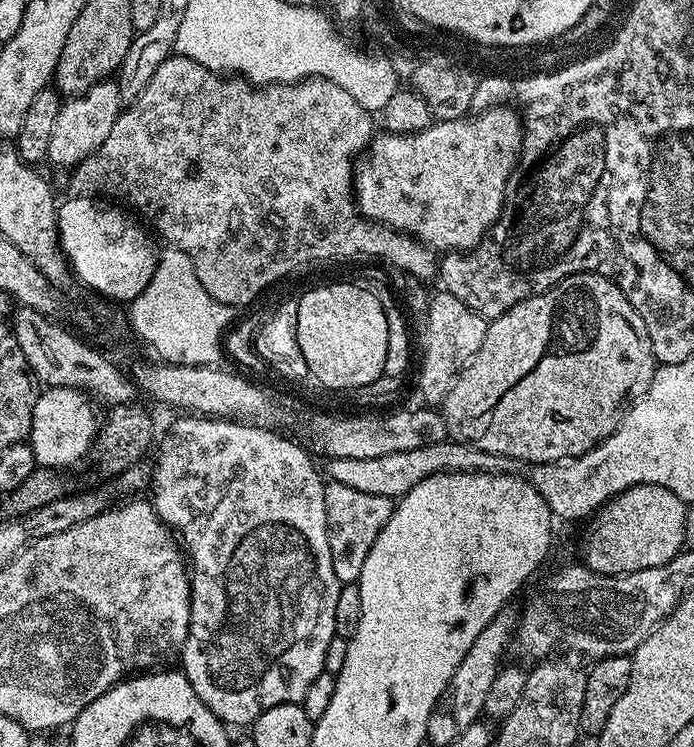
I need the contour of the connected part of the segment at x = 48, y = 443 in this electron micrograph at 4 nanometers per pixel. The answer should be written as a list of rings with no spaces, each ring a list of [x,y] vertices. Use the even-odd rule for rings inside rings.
[[[45,387],[43,391],[37,395],[32,411],[32,454],[39,467],[69,470],[91,453],[98,416],[96,420],[93,401],[79,388]]]

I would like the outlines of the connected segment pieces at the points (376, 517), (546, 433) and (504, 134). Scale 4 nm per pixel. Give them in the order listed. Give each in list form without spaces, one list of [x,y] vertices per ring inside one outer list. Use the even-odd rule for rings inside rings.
[[[328,480],[324,485],[326,494],[326,530],[330,538],[330,562],[334,562],[334,574],[338,574],[341,585],[357,583],[362,574],[362,566],[366,566],[366,554],[370,554],[370,546],[374,546],[374,538],[386,526],[394,507],[393,497],[382,494],[362,494],[362,490],[353,490],[350,486],[342,486],[342,482]]]
[[[579,272],[573,276],[567,276],[560,280],[550,290],[546,290],[537,296],[526,298],[518,302],[506,314],[499,316],[497,320],[489,323],[486,330],[486,338],[482,338],[482,346],[473,354],[471,360],[464,365],[456,381],[450,386],[442,405],[444,425],[448,436],[459,437],[461,432],[463,443],[472,444],[478,450],[489,452],[495,456],[505,456],[508,460],[519,462],[525,460],[528,466],[534,464],[553,464],[559,460],[572,460],[576,456],[586,454],[591,448],[595,448],[620,424],[620,418],[627,405],[637,400],[654,378],[657,370],[656,359],[650,346],[650,338],[646,334],[646,326],[630,306],[630,302],[622,294],[619,285],[612,283],[604,276],[597,276],[594,272]]]
[[[512,106],[496,107],[500,108],[488,108],[485,112],[480,113],[477,111],[475,114],[465,116],[463,120],[438,120],[421,132],[398,134],[397,132],[381,131],[379,134],[373,135],[372,141],[369,142],[367,148],[354,161],[352,190],[360,215],[376,224],[392,228],[395,232],[402,232],[404,235],[412,237],[413,240],[419,240],[421,244],[425,244],[427,248],[433,249],[440,254],[459,254],[467,252],[469,248],[476,247],[481,240],[487,237],[488,229],[496,223],[496,219],[500,217],[500,212],[504,208],[506,186],[512,169],[516,167],[519,161],[520,143],[524,137],[524,126],[519,111]]]

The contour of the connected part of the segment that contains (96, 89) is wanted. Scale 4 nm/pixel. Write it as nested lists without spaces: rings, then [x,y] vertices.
[[[109,78],[90,86],[78,96],[67,97],[58,110],[58,118],[50,129],[50,150],[47,163],[56,168],[71,170],[94,154],[102,142],[106,142],[114,122],[120,117],[122,105],[115,79]]]

